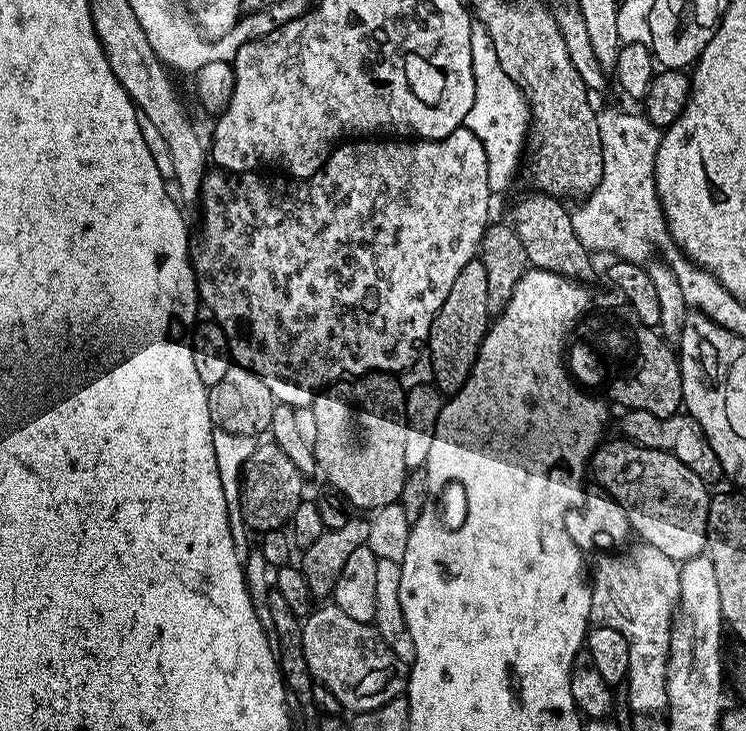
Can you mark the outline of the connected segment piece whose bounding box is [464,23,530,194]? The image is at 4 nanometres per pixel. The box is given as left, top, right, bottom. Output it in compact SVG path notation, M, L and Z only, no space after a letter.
M478 23L472 25L468 49L474 70L474 106L470 106L470 114L466 114L464 124L474 134L474 138L482 142L482 150L486 150L488 188L494 194L500 194L511 186L512 179L520 168L520 155L525 155L526 152L530 131L528 103L522 90L510 82L506 70L498 66L498 54L494 54L490 34Z

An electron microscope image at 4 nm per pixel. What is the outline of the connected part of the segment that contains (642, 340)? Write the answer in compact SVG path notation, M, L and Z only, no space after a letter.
M640 330L634 336L635 356L625 376L611 386L611 403L621 404L624 410L646 410L658 414L658 418L670 418L681 411L684 404L682 374L677 349L669 341L648 330Z

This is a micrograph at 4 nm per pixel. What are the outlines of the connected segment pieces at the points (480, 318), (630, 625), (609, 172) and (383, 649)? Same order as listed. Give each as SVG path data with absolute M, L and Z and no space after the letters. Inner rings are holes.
M477 258L462 266L458 278L454 278L454 286L450 286L450 294L446 294L446 302L442 302L430 326L426 353L428 352L428 360L432 363L431 379L441 393L455 394L468 381L480 354L484 336L488 333L489 323L486 266L482 266L482 262Z
M636 542L633 548L613 551L601 555L596 569L591 569L592 615L593 625L610 630L618 630L628 639L630 646L629 706L633 713L646 712L660 714L668 707L668 655L670 654L670 634L672 621L678 611L680 602L680 564L666 558L662 550L654 550L654 546Z
M601 111L599 117L604 177L598 187L581 203L584 204L581 208L571 209L574 234L578 234L578 242L582 242L582 246L593 253L609 252L612 258L647 265L653 259L652 251L655 250L656 243L668 236L668 223L664 220L664 211L656 193L656 155L662 132L643 114L631 116L628 112Z
M325 603L325 608L309 611L302 620L302 650L306 658L308 672L312 675L315 683L326 686L334 698L338 698L341 709L349 713L359 714L369 712L394 698L404 696L408 687L409 665L402 663L398 654L386 646L386 642L376 633L372 624L363 624L350 618L343 610L335 604Z

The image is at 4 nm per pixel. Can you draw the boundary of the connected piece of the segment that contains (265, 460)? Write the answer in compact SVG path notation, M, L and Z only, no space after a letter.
M275 442L257 443L254 454L244 464L240 474L240 505L244 515L244 523L256 534L263 534L276 529L283 529L289 523L294 510L302 502L300 496L304 492L305 477L300 475L298 466L282 454Z

